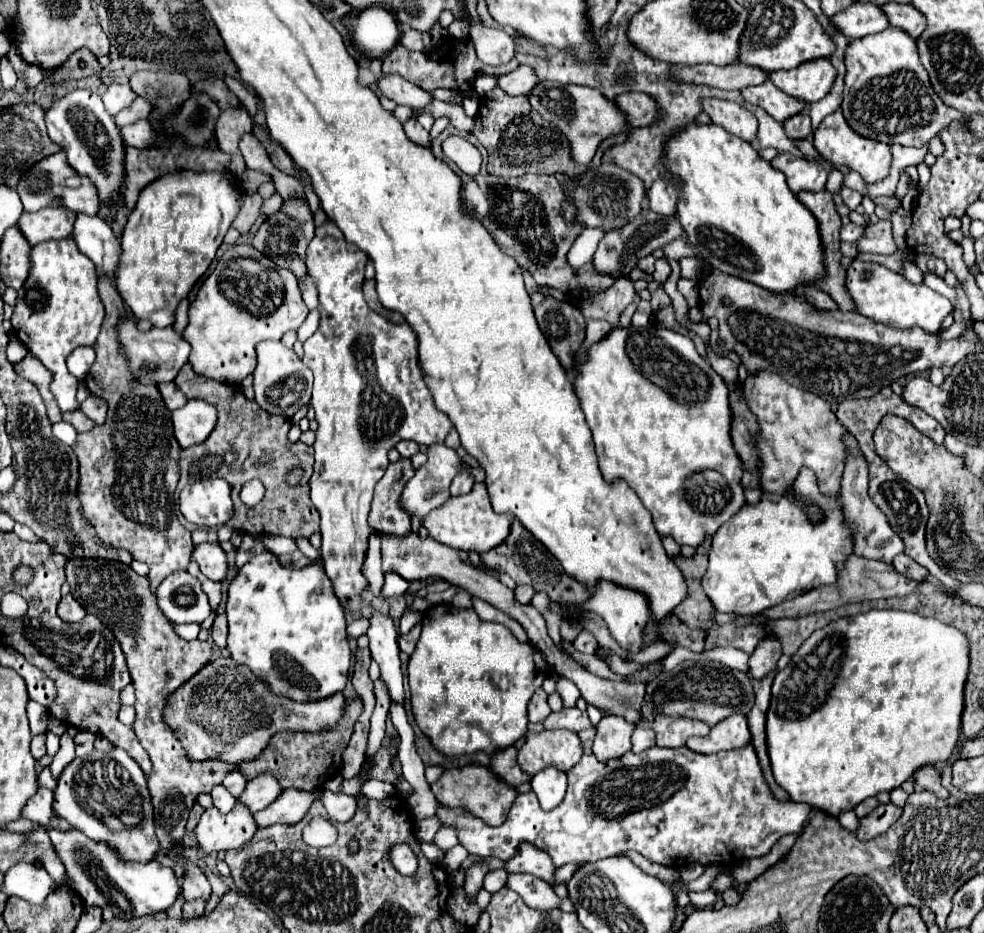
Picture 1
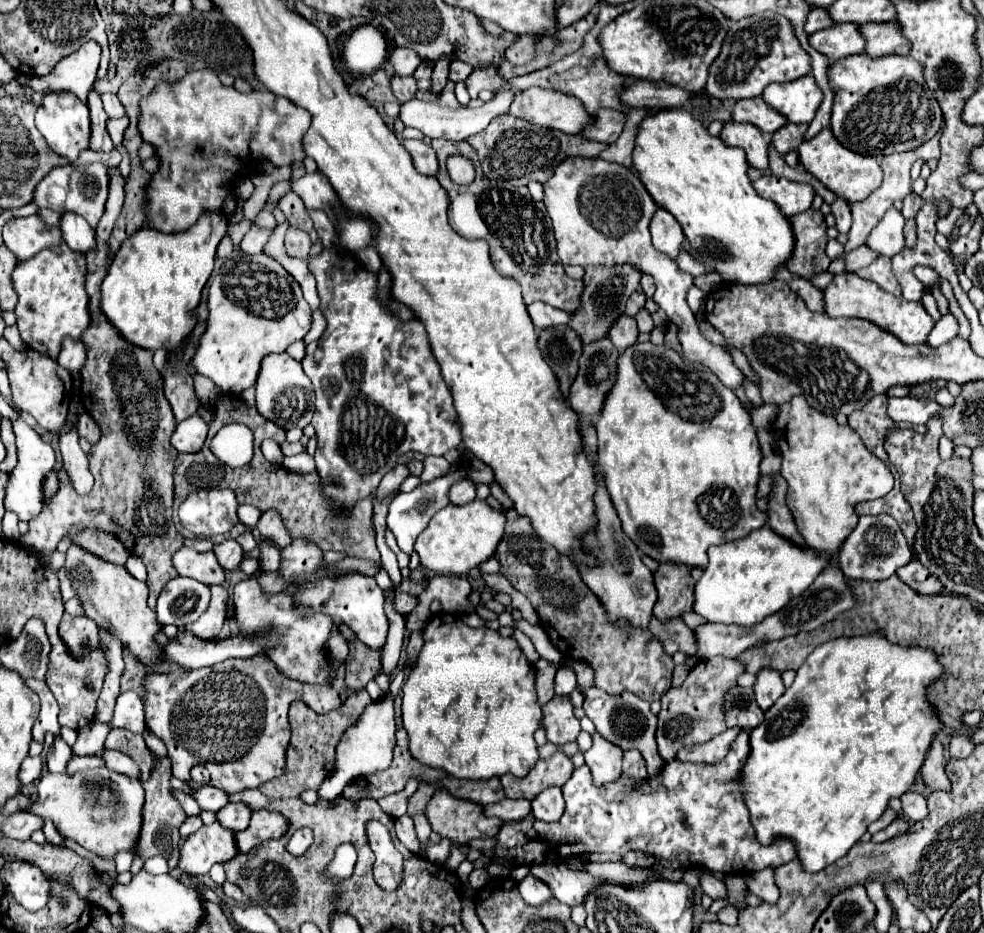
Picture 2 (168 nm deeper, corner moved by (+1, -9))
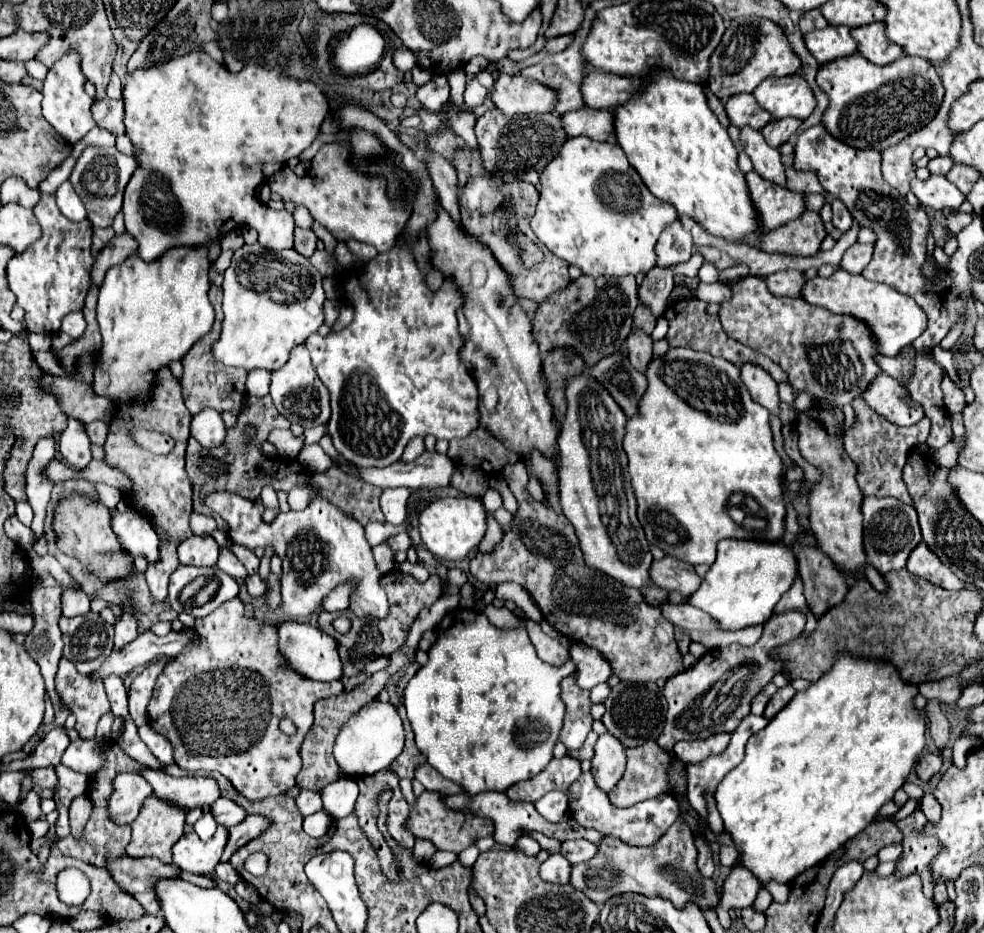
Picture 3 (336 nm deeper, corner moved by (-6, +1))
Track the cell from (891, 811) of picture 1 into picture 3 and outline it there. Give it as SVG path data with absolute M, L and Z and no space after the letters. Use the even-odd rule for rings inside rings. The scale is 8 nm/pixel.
M922 811L908 815L906 819L894 821L898 825L898 829L903 833L902 841L903 851L899 857L894 871L894 877L906 877L916 873L918 877L922 877L922 891L926 897L934 897L934 889L932 889L932 881L930 881L930 859L936 855L938 851L938 841L932 836L924 835L922 830L927 823L926 817Z

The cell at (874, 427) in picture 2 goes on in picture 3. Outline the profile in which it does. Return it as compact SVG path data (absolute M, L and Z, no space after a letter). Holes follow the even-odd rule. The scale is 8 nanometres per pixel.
M856 397L856 401L852 401L852 407L856 413L856 419L854 419L854 425L844 433L844 447L846 447L848 455L860 467L856 479L858 479L858 485L860 485L864 497L868 497L868 495L896 497L902 503L912 505L912 499L902 481L902 467L906 463L908 453L914 447L926 443L928 433L930 433L928 417L924 417L916 425L900 427L900 425L892 425L884 417L878 417L878 413L872 413L872 409L868 409L868 403L862 397Z

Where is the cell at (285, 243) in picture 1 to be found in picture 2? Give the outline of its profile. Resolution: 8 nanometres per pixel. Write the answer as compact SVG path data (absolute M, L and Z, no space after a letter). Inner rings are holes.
M289 227L287 229L287 237L285 237L285 247L287 253L291 257L297 259L309 259L309 249L311 249L311 241L309 235L297 227Z

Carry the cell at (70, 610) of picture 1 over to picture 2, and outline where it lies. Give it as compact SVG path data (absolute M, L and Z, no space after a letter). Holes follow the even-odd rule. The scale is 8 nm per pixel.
M63 613L63 619L59 623L59 637L75 659L81 659L87 649L97 649L97 631L97 623L93 623L89 617L73 617L69 613Z

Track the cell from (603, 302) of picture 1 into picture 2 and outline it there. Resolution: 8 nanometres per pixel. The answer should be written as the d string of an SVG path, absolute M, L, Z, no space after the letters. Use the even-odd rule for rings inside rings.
M623 315L615 325L613 325L613 331L609 333L609 339L613 341L613 345L619 349L619 351L625 351L627 347L635 345L637 343L637 325L635 325L635 319Z

